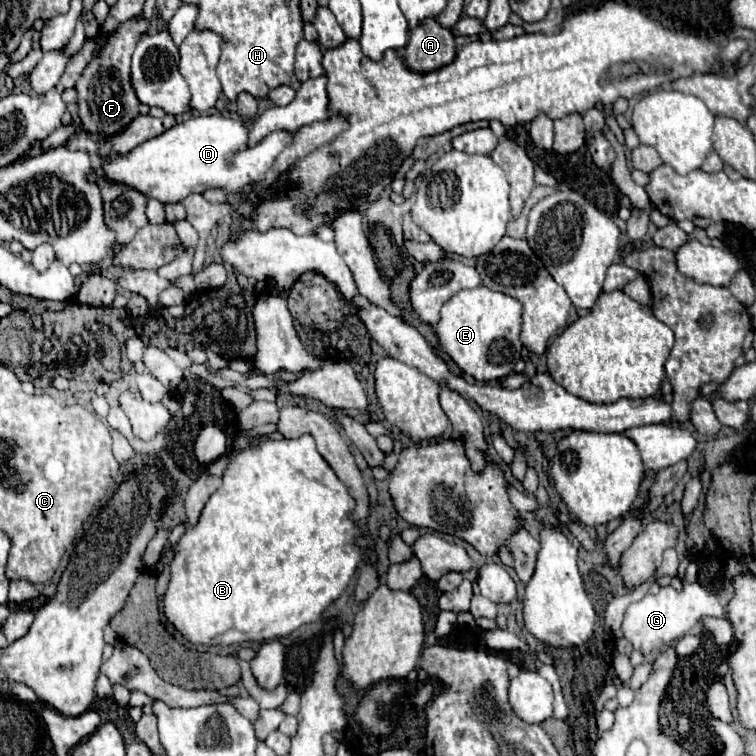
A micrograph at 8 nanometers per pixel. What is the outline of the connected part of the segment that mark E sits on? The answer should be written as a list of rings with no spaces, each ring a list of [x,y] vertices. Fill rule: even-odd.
[[[483,284],[473,290],[461,290],[441,308],[441,320],[435,332],[445,352],[465,374],[485,384],[505,380],[513,372],[515,360],[521,358],[521,304]]]

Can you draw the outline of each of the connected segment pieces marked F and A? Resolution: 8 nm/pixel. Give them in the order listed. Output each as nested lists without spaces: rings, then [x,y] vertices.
[[[127,20],[117,28],[117,34],[107,42],[107,46],[101,50],[97,58],[91,60],[91,64],[85,68],[81,78],[77,80],[77,92],[79,92],[79,116],[83,122],[83,128],[89,132],[99,132],[103,136],[115,134],[123,130],[137,114],[137,96],[129,82],[129,66],[131,66],[131,54],[135,50],[135,44],[145,34],[149,22],[145,20]]]
[[[425,18],[411,30],[403,58],[405,64],[415,72],[429,72],[449,64],[455,58],[451,30],[437,24],[435,18]]]

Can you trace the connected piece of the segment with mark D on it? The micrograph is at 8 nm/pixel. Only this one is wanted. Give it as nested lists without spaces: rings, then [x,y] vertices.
[[[211,114],[189,118],[169,128],[169,132],[141,142],[137,148],[125,154],[105,158],[105,162],[89,172],[89,180],[97,184],[101,180],[125,184],[163,204],[181,202],[189,194],[203,194],[209,188],[221,188],[223,192],[239,194],[245,184],[255,184],[265,178],[265,172],[273,166],[277,154],[295,136],[293,132],[273,132],[257,146],[247,148],[247,132],[249,128],[243,126],[243,122],[235,116]]]

